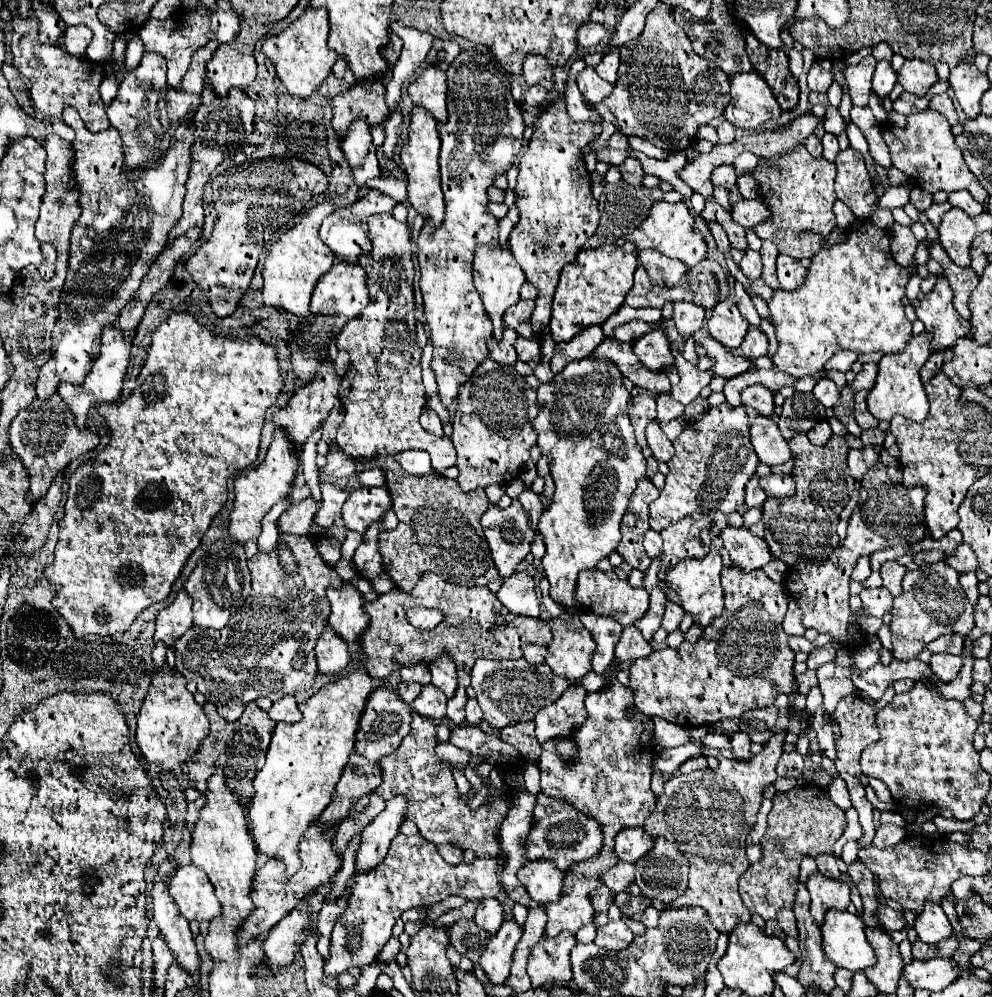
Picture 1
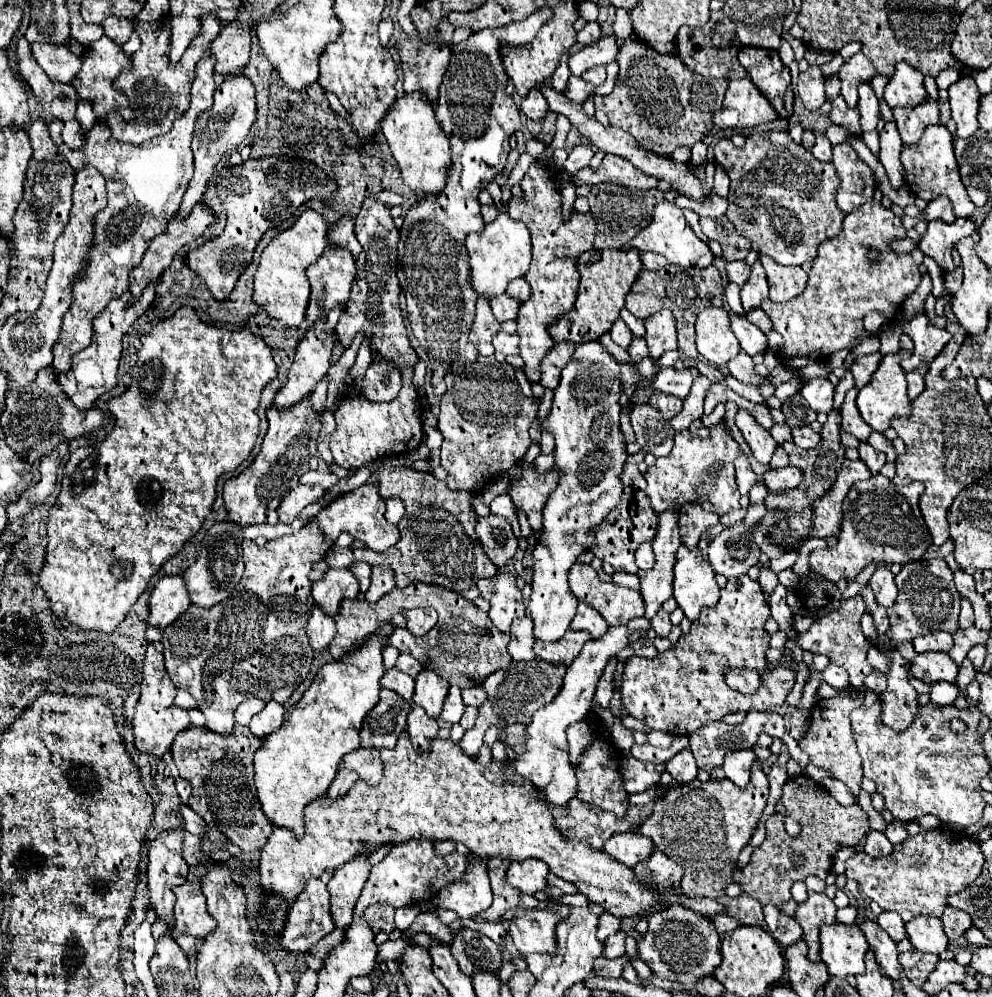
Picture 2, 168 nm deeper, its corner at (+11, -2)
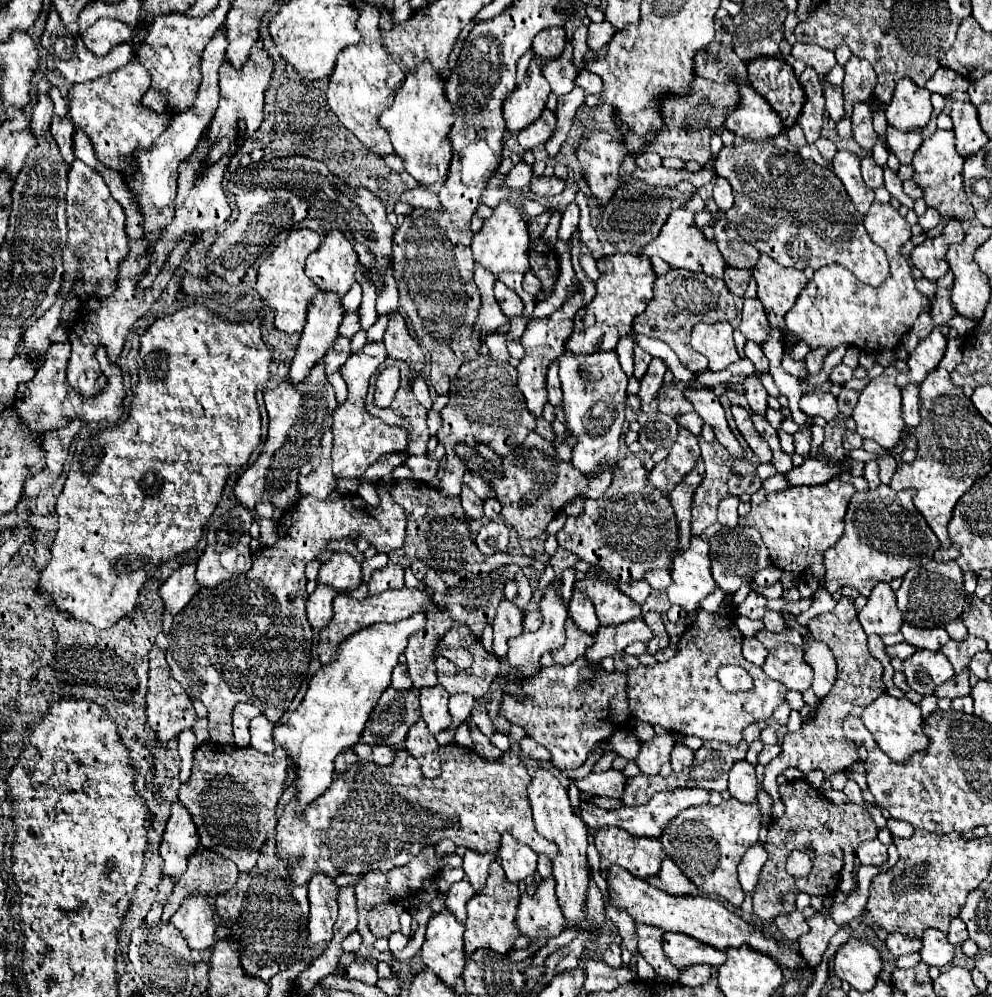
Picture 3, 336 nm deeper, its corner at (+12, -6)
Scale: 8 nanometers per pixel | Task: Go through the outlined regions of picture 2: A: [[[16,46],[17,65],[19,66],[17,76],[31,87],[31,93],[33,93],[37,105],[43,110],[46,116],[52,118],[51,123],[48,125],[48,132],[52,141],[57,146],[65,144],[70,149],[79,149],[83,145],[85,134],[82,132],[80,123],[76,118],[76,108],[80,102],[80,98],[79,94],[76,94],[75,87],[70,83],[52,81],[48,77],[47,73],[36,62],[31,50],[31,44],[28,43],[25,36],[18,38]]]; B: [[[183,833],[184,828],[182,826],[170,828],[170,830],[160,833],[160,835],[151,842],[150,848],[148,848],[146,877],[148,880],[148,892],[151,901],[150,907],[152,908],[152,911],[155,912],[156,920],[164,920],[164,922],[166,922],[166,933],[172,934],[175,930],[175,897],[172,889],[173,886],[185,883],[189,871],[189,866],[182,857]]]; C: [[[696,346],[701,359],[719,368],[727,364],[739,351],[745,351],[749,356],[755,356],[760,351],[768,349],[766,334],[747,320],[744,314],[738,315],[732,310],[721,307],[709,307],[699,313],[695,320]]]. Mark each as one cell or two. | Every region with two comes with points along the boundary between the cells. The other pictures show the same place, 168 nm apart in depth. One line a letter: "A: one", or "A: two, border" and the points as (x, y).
A: two, border (52, 118), (58, 118), (62, 122), (63, 130), (61, 137), (64, 143)
B: one
C: two, border (728, 312), (727, 317), (730, 330), (738, 341), (740, 349)

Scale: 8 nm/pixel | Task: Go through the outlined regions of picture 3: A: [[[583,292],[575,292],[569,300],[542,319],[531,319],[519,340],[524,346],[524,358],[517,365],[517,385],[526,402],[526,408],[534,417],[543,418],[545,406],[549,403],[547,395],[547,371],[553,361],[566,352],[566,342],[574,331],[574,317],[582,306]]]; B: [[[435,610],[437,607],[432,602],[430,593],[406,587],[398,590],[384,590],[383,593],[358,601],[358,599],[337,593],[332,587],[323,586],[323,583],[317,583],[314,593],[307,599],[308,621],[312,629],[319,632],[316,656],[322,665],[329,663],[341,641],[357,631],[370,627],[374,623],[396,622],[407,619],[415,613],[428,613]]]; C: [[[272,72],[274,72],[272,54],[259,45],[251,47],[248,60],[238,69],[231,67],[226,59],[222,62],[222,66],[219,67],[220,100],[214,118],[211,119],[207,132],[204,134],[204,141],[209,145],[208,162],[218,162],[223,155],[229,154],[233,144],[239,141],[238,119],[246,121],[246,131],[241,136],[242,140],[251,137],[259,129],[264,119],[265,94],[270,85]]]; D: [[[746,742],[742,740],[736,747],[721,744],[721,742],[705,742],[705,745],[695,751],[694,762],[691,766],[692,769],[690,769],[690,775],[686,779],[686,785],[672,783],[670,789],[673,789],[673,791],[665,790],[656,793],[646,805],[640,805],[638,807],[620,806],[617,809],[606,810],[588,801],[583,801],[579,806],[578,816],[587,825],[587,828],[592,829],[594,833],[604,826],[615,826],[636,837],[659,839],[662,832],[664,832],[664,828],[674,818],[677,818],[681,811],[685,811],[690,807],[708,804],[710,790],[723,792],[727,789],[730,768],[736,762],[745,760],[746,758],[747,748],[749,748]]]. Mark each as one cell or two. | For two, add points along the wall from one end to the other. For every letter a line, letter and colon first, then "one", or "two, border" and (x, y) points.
A: one
B: two, border (338, 593), (331, 602), (332, 613), (329, 621), (318, 631)
C: one
D: two, border (673, 790), (683, 787), (700, 787), (709, 790)

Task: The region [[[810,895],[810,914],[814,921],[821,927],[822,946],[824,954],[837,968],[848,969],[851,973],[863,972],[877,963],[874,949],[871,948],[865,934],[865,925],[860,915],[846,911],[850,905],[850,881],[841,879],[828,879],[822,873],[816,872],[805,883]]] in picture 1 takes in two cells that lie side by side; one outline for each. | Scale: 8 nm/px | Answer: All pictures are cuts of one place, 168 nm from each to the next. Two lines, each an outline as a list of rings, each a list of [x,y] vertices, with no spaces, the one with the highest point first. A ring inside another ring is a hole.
[[[816,872],[805,883],[810,895],[810,914],[814,921],[821,927],[824,924],[825,915],[830,909],[845,911],[850,905],[850,881],[841,879],[828,879],[822,873]]]
[[[830,909],[825,915],[821,932],[824,954],[837,968],[856,974],[877,963],[860,915]]]

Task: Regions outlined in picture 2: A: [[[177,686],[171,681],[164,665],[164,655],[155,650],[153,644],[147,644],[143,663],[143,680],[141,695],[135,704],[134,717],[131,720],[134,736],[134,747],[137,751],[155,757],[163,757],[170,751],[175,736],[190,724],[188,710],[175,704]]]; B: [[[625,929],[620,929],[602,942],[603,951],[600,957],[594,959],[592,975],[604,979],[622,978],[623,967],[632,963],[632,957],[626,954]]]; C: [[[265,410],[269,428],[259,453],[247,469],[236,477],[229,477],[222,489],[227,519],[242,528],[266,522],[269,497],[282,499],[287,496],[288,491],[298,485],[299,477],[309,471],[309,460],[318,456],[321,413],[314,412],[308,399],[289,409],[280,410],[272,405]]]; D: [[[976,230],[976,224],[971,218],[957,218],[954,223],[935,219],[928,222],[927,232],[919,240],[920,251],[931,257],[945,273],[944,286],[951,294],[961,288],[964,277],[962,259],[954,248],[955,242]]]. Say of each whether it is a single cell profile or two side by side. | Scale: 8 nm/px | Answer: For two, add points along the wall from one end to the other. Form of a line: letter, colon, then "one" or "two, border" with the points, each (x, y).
A: one
B: two, border (602, 954), (609, 958), (626, 954)
C: one
D: two, border (953, 247), (951, 257), (955, 266), (951, 271), (945, 273)

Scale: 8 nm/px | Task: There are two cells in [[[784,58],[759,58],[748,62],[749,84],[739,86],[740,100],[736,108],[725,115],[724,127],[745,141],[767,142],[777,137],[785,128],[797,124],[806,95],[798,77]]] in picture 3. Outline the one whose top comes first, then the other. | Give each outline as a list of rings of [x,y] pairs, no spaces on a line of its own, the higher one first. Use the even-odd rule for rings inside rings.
[[[759,58],[748,62],[749,85],[778,113],[784,128],[797,124],[806,95],[798,77],[784,58]]]
[[[743,84],[739,86],[740,100],[736,108],[728,112],[725,115],[724,127],[735,136],[745,138],[745,141],[761,141],[767,142],[773,137],[777,137],[785,130],[784,124],[782,123],[778,113],[772,109],[772,106],[763,99],[762,95],[759,95],[755,89],[749,84]]]

